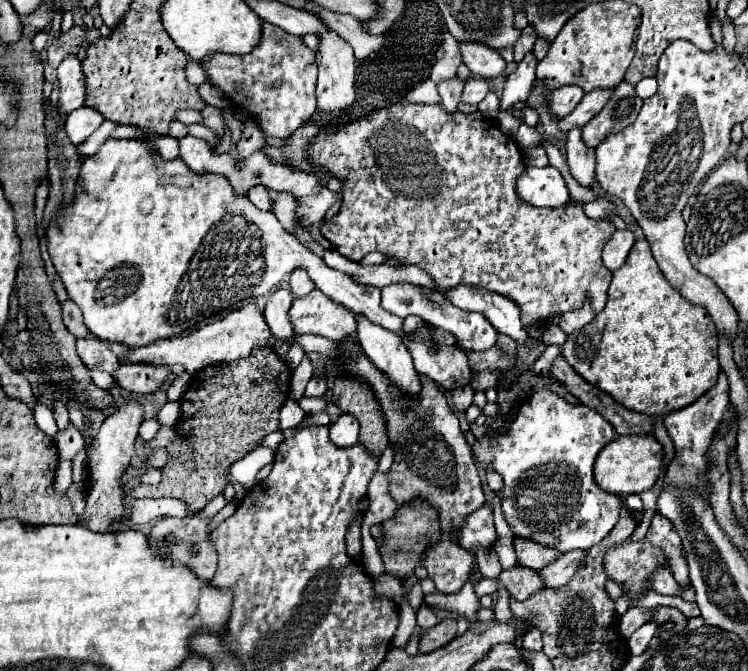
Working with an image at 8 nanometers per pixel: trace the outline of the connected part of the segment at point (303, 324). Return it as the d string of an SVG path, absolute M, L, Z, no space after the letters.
M312 290L304 298L296 298L288 310L294 334L316 334L330 340L354 338L356 340L356 320L354 312L332 302L320 290Z

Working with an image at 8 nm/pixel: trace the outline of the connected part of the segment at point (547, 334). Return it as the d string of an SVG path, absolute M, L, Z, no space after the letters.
M548 324L548 326L544 328L544 334L542 334L542 342L544 342L546 346L550 346L550 344L556 344L556 346L558 346L558 350L560 350L560 354L562 354L562 346L564 346L564 340L566 340L566 336L562 334L562 330L560 330L556 324Z

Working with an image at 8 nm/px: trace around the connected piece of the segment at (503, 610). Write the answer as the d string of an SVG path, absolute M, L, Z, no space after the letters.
M498 586L498 602L494 606L494 614L502 622L508 622L508 618L514 618L510 612L510 606L508 606L508 598L510 598L510 594L506 592L506 588Z

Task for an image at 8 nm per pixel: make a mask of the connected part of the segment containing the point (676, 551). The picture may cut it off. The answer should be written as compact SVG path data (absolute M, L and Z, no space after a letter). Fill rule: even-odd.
M656 512L652 522L650 522L650 528L646 532L646 540L664 554L664 560L670 566L676 582L680 586L688 588L690 586L688 560L686 560L686 554L684 554L684 548L682 548L682 538L674 530L672 520L668 520L660 512Z

